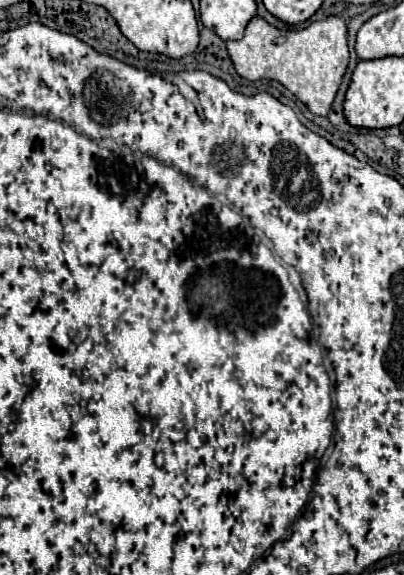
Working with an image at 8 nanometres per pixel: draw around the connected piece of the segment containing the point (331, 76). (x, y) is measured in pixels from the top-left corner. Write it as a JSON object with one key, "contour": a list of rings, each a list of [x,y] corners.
{"contour":[[[254,16],[246,26],[244,38],[238,42],[226,42],[226,50],[238,76],[252,82],[278,80],[300,102],[304,102],[312,114],[326,116],[348,66],[346,22],[340,16],[330,16],[312,22],[304,30],[278,30]]]}

